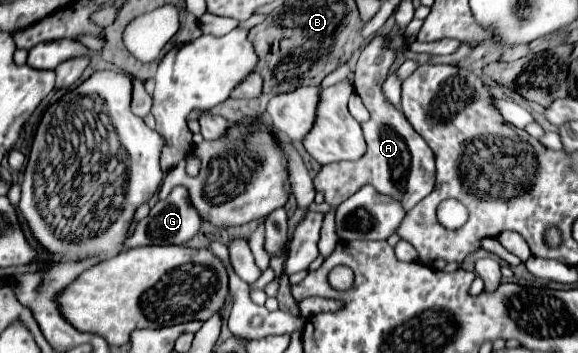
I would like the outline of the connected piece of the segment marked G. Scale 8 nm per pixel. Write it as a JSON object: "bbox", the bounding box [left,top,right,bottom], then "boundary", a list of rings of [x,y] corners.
{"bbox":[125,187,201,247],"boundary":[[[175,187],[167,199],[159,201],[151,213],[137,223],[135,231],[129,235],[129,243],[125,247],[141,247],[141,245],[183,245],[199,231],[201,217],[193,203],[189,201],[189,191],[185,187]]]}

